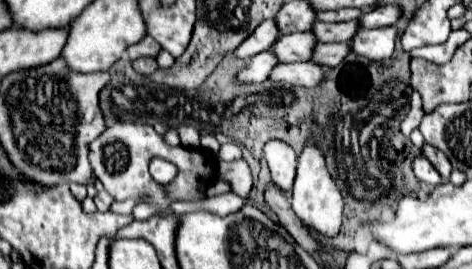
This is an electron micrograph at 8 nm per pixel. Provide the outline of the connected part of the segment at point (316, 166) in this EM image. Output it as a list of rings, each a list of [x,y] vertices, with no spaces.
[[[311,139],[305,145],[303,153],[299,155],[297,177],[295,177],[293,195],[291,195],[291,207],[309,231],[315,231],[323,237],[337,237],[337,233],[341,229],[341,217],[343,217],[343,197],[325,167],[323,153],[319,151],[315,139]]]

